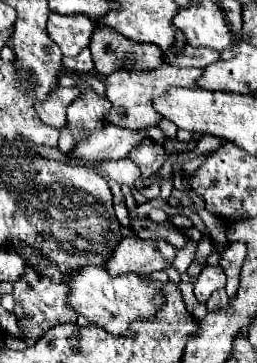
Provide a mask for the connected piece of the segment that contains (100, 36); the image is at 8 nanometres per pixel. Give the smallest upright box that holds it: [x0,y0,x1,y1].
[89,25,165,77]

